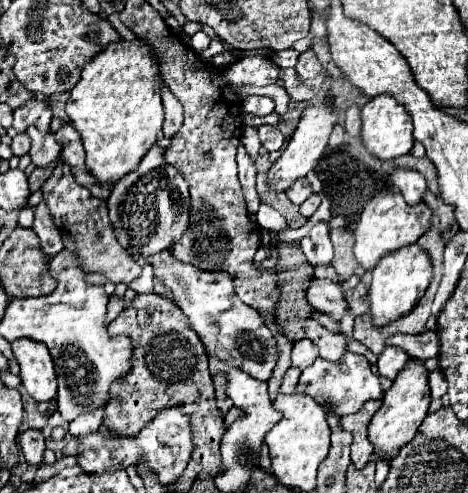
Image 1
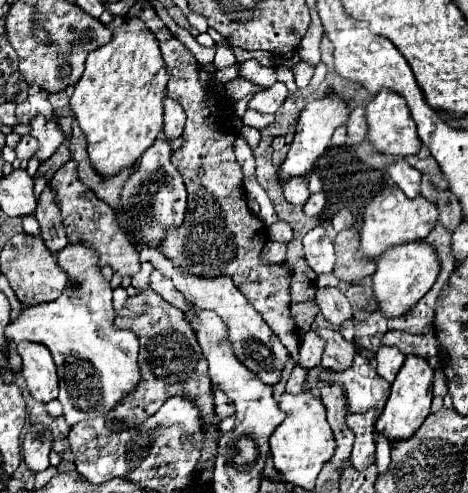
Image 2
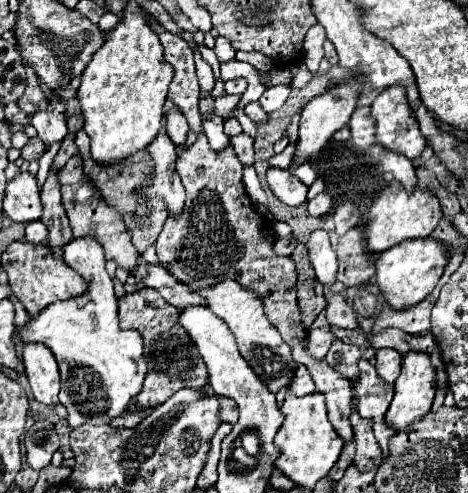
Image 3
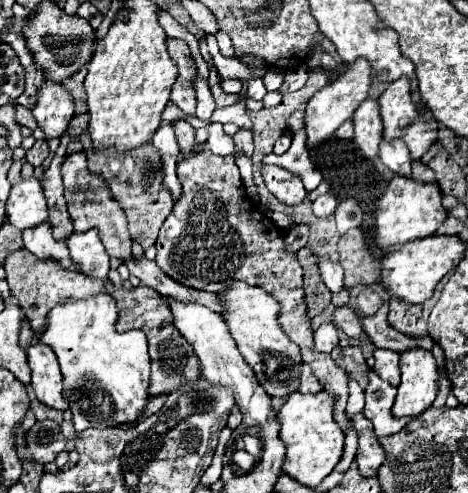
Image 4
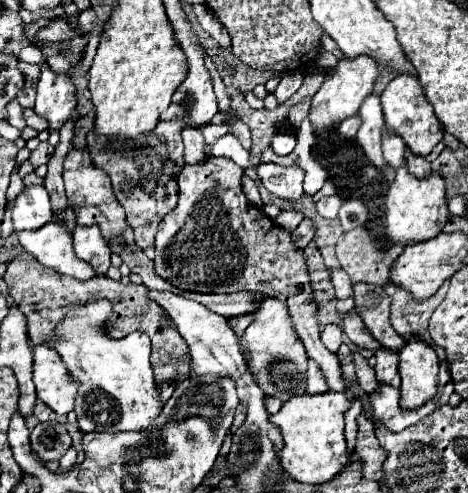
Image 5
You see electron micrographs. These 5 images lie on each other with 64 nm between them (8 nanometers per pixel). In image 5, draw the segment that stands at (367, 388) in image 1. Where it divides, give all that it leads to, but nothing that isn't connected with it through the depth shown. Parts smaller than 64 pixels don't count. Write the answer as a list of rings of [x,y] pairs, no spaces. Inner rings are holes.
[[[378,384],[378,388],[372,394],[368,394],[374,422],[390,432],[400,432],[400,430],[420,422],[432,410],[436,410],[438,396],[434,400],[430,400],[428,404],[424,404],[424,408],[418,408],[412,412],[402,412],[398,406],[398,398],[400,398],[398,394],[400,394],[400,390],[392,388],[390,384]]]

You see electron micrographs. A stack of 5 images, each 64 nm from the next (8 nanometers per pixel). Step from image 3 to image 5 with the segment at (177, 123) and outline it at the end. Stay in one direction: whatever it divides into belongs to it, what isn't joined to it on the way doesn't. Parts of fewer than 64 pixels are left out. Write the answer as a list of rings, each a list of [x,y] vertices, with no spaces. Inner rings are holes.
[[[186,126],[182,132],[182,142],[184,142],[184,160],[188,164],[198,164],[200,160],[204,160],[208,154],[204,152],[204,140],[198,128]]]

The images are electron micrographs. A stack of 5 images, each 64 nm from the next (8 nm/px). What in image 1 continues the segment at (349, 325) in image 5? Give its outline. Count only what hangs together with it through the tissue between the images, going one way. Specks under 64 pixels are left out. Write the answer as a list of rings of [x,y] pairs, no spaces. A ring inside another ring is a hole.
[[[312,278],[310,286],[306,290],[306,298],[310,302],[310,306],[318,312],[326,312],[332,314],[334,320],[342,320],[348,304],[342,296],[340,284],[332,282],[332,280],[320,280],[320,278]]]

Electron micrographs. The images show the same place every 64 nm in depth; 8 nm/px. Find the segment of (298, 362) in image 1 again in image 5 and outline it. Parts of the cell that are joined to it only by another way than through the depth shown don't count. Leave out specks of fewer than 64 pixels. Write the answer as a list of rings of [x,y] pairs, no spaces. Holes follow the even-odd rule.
[[[336,324],[324,326],[322,332],[320,332],[320,340],[322,340],[322,344],[324,344],[330,352],[336,354],[338,348],[340,348],[340,344],[342,344],[342,330],[340,330],[340,326],[336,326]]]

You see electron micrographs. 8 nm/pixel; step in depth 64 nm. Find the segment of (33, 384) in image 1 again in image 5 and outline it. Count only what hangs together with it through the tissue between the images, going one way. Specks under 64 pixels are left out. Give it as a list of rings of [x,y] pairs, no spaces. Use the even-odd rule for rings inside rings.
[[[48,344],[34,346],[34,384],[38,400],[56,414],[72,412],[76,382],[70,380],[58,352]]]

